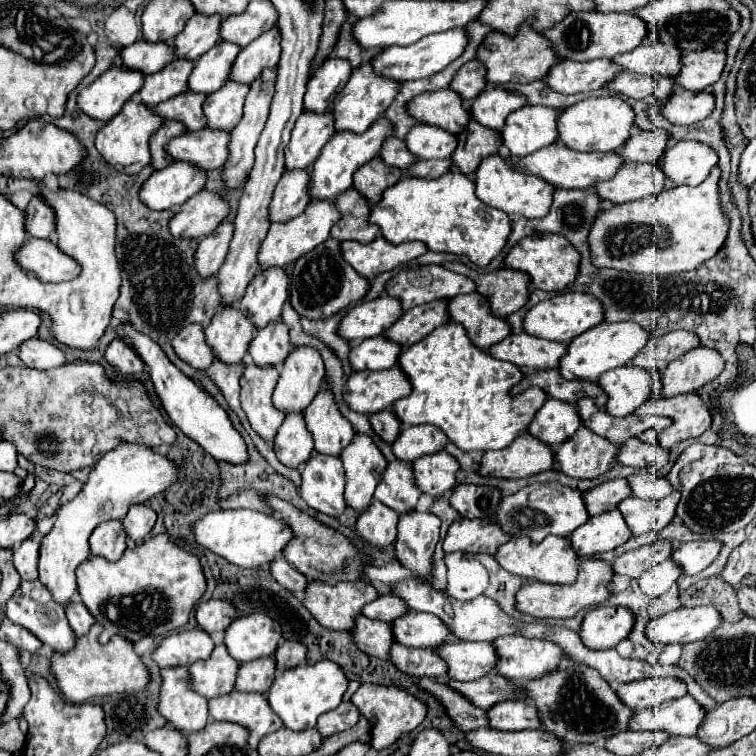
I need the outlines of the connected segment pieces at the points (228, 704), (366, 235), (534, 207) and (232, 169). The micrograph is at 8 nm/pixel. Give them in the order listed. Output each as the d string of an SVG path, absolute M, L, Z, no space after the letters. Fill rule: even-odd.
M237 692L209 700L209 714L213 720L241 724L249 730L249 746L257 748L259 740L279 730L283 720L275 716L267 698L257 692Z
M355 188L347 190L335 200L343 218L331 228L331 236L337 240L357 240L371 242L379 234L375 224L369 224L369 204L361 192Z
M495 154L495 156L487 156L475 174L475 186L477 186L477 196L479 200L483 200L487 206L499 208L503 212L507 212L513 220L523 216L523 218L541 218L549 212L551 202L553 202L553 186L537 176L531 174L523 174L515 168L511 168L511 164L507 162L507 158Z
M265 68L261 72L261 76L251 84L251 90L247 94L247 100L245 100L245 114L241 118L241 122L237 124L237 128L231 130L231 142L229 142L229 160L225 162L223 166L223 178L225 178L225 184L229 188L237 188L243 178L249 174L251 166L253 166L253 160L255 160L255 146L257 146L257 140L259 140L259 134L267 122L267 114L269 114L269 106L271 106L271 100L273 100L273 84L277 80L277 68Z

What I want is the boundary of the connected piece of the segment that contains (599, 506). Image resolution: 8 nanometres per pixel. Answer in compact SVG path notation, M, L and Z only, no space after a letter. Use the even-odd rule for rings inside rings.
M625 478L607 480L607 482L599 484L597 488L593 488L593 490L589 490L589 492L583 494L587 512L591 516L597 516L597 514L615 510L617 504L621 500L629 498L629 496L631 496L631 486L629 486L629 482Z

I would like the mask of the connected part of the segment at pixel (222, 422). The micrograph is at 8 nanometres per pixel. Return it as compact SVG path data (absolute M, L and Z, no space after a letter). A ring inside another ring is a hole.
M125 324L123 340L133 344L133 348L137 348L143 362L149 366L149 374L151 374L155 392L157 392L165 412L169 414L171 422L183 434L187 434L191 440L195 440L205 452L209 452L217 460L223 460L223 462L229 462L229 464L249 462L249 452L247 452L247 444L245 444L243 436L235 430L233 422L229 420L229 414L219 406L219 402L207 390L203 390L197 382L193 382L189 376L185 376L167 358L167 354L161 350L161 346L155 340L151 340L149 336L145 336L141 332L135 332L131 324Z

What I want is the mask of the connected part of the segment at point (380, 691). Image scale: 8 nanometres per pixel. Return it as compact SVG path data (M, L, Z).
M361 684L361 688L353 694L351 702L359 708L359 712L373 722L373 736L371 736L371 746L375 750L383 750L391 746L401 734L407 734L415 730L427 714L427 706L409 694L403 688L397 686L379 686L379 684Z

